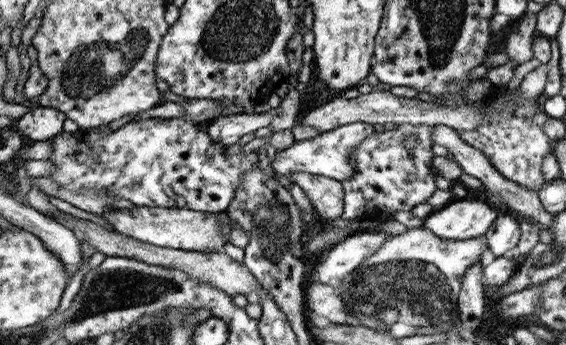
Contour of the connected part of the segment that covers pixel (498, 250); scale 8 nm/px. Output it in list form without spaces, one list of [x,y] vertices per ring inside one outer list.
[[[501,215],[484,235],[487,238],[489,257],[503,256],[520,241],[520,222],[511,215]]]

